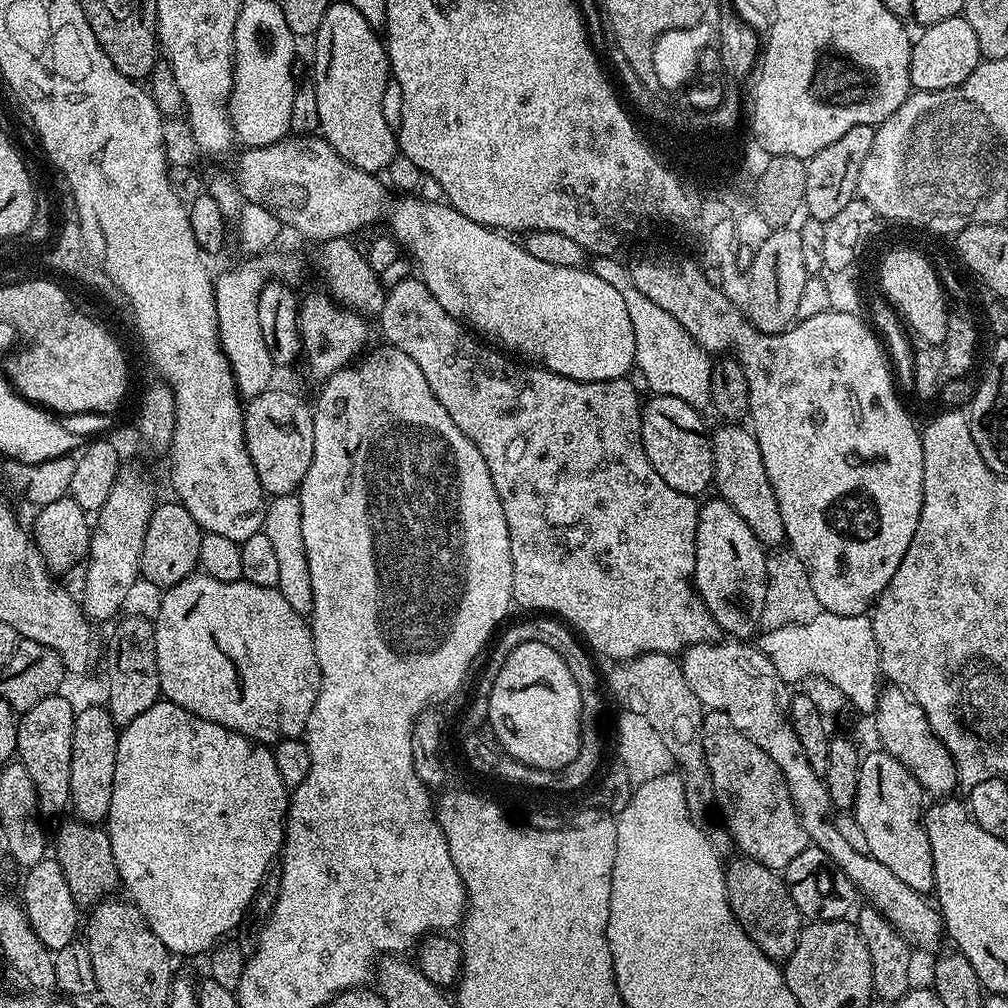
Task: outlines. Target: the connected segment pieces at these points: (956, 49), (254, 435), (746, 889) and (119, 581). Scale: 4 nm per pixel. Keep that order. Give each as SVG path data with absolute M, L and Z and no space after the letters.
M962 14L929 24L921 32L924 33L915 37L910 54L910 82L915 91L933 92L958 86L982 63L978 34L974 34Z
M277 386L269 387L262 394L251 397L247 401L244 410L244 441L246 442L246 450L250 454L250 462L254 462L254 470L258 470L258 482L264 488L265 493L269 497L273 496L291 496L299 489L300 483L306 478L306 470L310 470L310 458L314 458L314 422L312 421L312 408L300 396L295 396L292 392L283 392Z
M743 854L737 860L727 861L724 870L726 894L734 918L746 930L746 934L766 954L766 958L777 962L786 962L798 946L802 917L794 898L790 894L784 877L775 868L762 866L762 862L752 860Z
M121 467L116 475L114 490L110 490L110 498L106 498L100 511L95 513L90 528L84 593L78 596L80 607L89 620L111 621L121 611L119 608L127 602L136 580L141 579L142 542L146 542L146 526L157 503L155 482L140 468Z

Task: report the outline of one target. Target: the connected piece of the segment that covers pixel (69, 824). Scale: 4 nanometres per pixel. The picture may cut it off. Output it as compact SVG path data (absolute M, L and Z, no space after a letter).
M69 818L57 830L56 840L54 836L54 859L62 866L66 886L70 886L70 894L74 894L77 909L91 909L93 904L111 897L115 893L112 891L121 887L110 838L107 831L99 824L88 824L85 820Z

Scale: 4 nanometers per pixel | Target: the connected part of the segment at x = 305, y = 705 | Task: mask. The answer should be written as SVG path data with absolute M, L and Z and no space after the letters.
M193 574L186 577L182 582L178 582L172 588L167 589L163 593L164 596L160 600L160 609L154 615L154 623L156 625L156 657L158 658L158 678L160 679L160 695L163 699L169 700L172 704L182 706L190 714L194 714L203 720L209 720L215 724L221 724L223 728L229 728L235 732L240 732L244 736L249 736L251 740L257 741L269 746L275 745L277 740L294 740L304 735L304 727L310 718L310 710L314 710L314 702L320 693L320 667L318 666L318 658L314 654L314 642L312 641L312 630L309 621L305 619L301 613L294 610L294 606L290 606L290 602L286 602L286 598L282 598L282 594L276 588L267 588L266 586L254 586L250 581L243 578L234 582L218 582L218 578L210 578L203 574Z

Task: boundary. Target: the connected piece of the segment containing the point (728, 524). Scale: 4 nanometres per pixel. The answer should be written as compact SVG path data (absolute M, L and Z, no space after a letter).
M707 500L699 505L700 521L696 527L696 561L692 575L696 593L703 598L710 614L720 625L721 633L729 632L732 638L748 638L752 631L757 631L755 622L748 615L755 608L756 611L763 609L768 593L770 560L764 557L766 549L754 530L746 526L725 500Z

